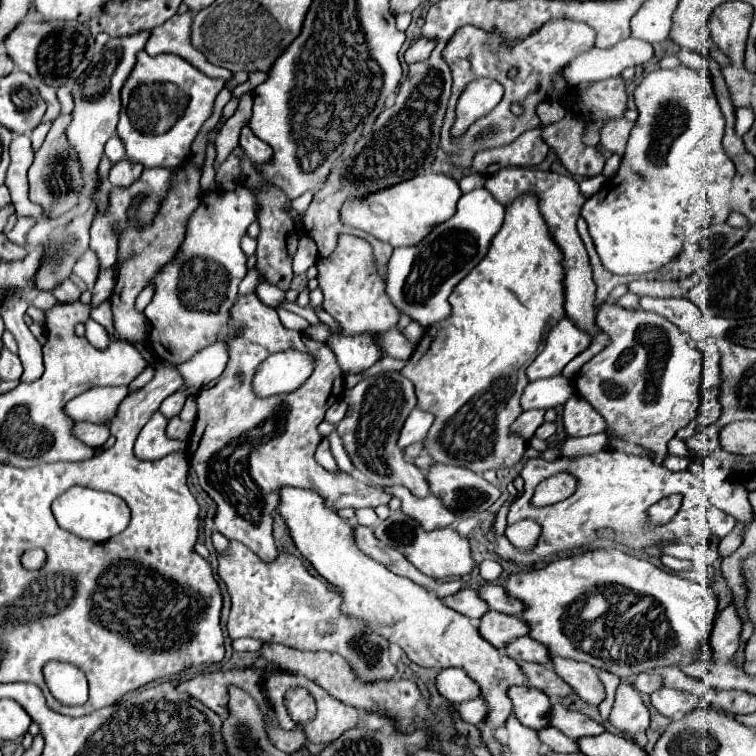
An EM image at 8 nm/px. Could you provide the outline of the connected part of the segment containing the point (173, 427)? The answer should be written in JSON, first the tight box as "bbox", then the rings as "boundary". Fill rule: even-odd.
{"bbox":[166,417,194,441],"boundary":[[[174,417],[172,421],[168,421],[168,427],[166,427],[168,437],[172,437],[172,439],[184,439],[184,441],[192,435],[192,431],[194,431],[194,423],[192,421],[186,423],[180,417]]]}

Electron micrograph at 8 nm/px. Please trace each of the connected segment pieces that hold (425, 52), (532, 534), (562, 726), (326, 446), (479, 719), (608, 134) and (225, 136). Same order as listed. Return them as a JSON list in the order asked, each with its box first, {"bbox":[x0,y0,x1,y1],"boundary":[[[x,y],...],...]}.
[{"bbox":[404,37,436,63],"boundary":[[[420,37],[406,53],[404,53],[404,57],[406,57],[406,61],[408,63],[416,63],[416,61],[426,61],[428,57],[430,57],[430,53],[432,53],[432,47],[436,45],[436,41],[434,39],[426,39],[426,37]]]},{"bbox":[506,519,540,551],"boundary":[[[524,519],[520,523],[514,523],[506,529],[508,541],[518,549],[518,551],[530,551],[536,547],[540,535],[540,525],[532,519]]]},{"bbox":[550,703,606,739],"boundary":[[[554,703],[554,707],[552,707],[550,725],[556,727],[556,729],[560,729],[564,735],[568,735],[572,739],[594,737],[594,735],[600,735],[600,733],[606,731],[606,727],[602,723],[596,723],[590,717],[582,715],[582,713],[568,711],[560,703]]]},{"bbox":[316,439,339,471],"boundary":[[[322,439],[320,445],[316,450],[316,461],[320,463],[325,469],[328,471],[337,471],[339,470],[338,466],[336,465],[335,459],[331,454],[330,451],[330,444],[328,439]]]},{"bbox":[458,697,488,725],"boundary":[[[478,697],[478,699],[472,699],[472,701],[464,701],[458,707],[458,713],[466,723],[478,725],[478,723],[484,723],[486,713],[488,713],[488,705],[486,705],[486,701],[482,697]]]},{"bbox":[600,117,634,155],"boundary":[[[620,117],[618,121],[606,121],[606,123],[602,125],[602,139],[600,139],[600,145],[602,145],[604,149],[608,149],[610,153],[622,155],[632,125],[634,125],[634,123],[628,121],[626,117]]]},{"bbox":[216,95,252,163],"boundary":[[[242,95],[236,113],[224,123],[220,135],[216,137],[216,149],[218,149],[216,161],[222,163],[236,149],[240,129],[250,121],[250,115],[252,115],[252,95]]]}]

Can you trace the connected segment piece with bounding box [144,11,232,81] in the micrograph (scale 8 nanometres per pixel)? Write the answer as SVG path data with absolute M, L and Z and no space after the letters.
M184 13L184 15L176 15L170 17L164 25L158 25L156 29L152 29L152 37L146 43L146 53L148 55L160 55L160 53L174 53L184 57L186 61L190 61L196 69L200 69L202 73L208 73L208 77L222 77L224 81L228 81L232 77L230 71L212 65L198 49L194 49L192 41L190 41L190 33L192 33L192 13Z

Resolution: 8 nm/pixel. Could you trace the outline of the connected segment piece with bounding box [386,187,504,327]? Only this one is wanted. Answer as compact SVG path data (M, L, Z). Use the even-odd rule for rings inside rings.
M478 187L470 193L464 193L452 219L436 225L432 233L418 245L394 249L386 279L386 293L390 295L392 303L422 327L430 327L432 323L446 319L450 315L448 297L452 289L484 259L488 245L494 233L498 233L502 221L504 207L488 193L488 189Z

